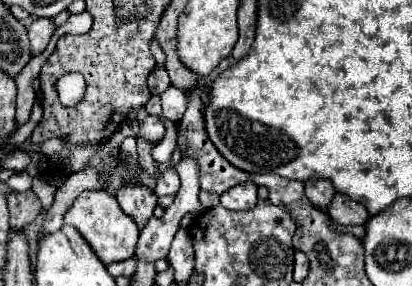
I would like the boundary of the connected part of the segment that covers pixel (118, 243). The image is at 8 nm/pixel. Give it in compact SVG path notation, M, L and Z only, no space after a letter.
M86 190L84 194L80 194L80 198L72 204L68 214L64 216L64 224L74 226L106 266L134 256L140 230L136 222L132 222L132 218L128 218L128 214L120 210L116 198L106 194L104 190Z

